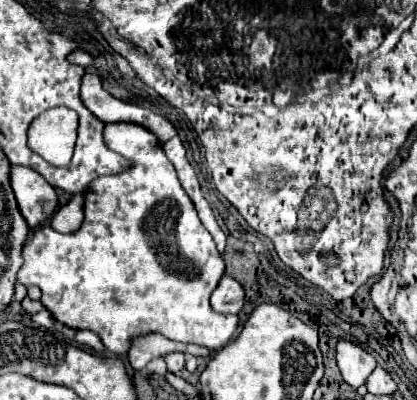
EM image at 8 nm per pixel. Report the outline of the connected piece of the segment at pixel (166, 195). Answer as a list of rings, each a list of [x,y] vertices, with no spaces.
[[[132,122],[106,124],[104,142],[111,150],[132,160],[134,168],[118,176],[100,176],[88,184],[84,194],[84,222],[76,232],[62,234],[42,224],[22,248],[24,262],[18,270],[18,282],[24,286],[36,284],[42,290],[40,302],[58,322],[74,330],[98,334],[104,348],[116,356],[126,356],[134,338],[152,332],[176,342],[192,342],[210,350],[220,350],[230,342],[238,326],[238,316],[218,314],[210,306],[210,294],[224,274],[224,260],[210,232],[202,226],[172,162],[166,158],[158,138]]]

